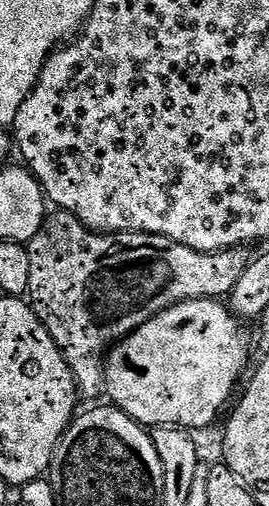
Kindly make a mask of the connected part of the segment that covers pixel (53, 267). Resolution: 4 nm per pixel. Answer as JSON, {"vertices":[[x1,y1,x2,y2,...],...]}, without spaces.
{"vertices":[[61,210,51,211,47,215,46,221,43,222,36,234,36,238,30,240,28,247,30,261,32,262,32,274,28,278,28,286,26,287,28,303,36,314,36,318,40,318,40,322,48,330,48,334,52,334,60,354,72,370,74,381,78,383,79,393,83,397,90,396,93,392,101,393,103,391,106,379,106,354,118,341,123,340,128,333,144,326,144,322,148,322,156,314,160,314,166,308,171,308,174,304,179,304,185,300,216,300,229,297,231,290,236,286,236,282,240,282,240,274,244,274,244,270,249,266,252,259,251,249,246,246,229,248,223,252,201,252,200,250,192,250,192,246,184,246,167,236,157,236,147,232,103,232,99,234,92,228,85,228,72,213]]}

